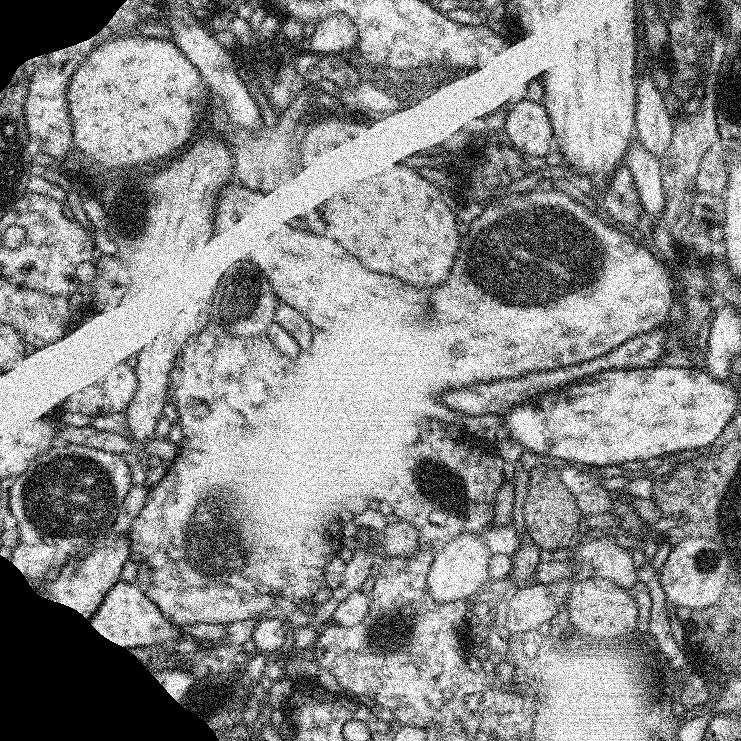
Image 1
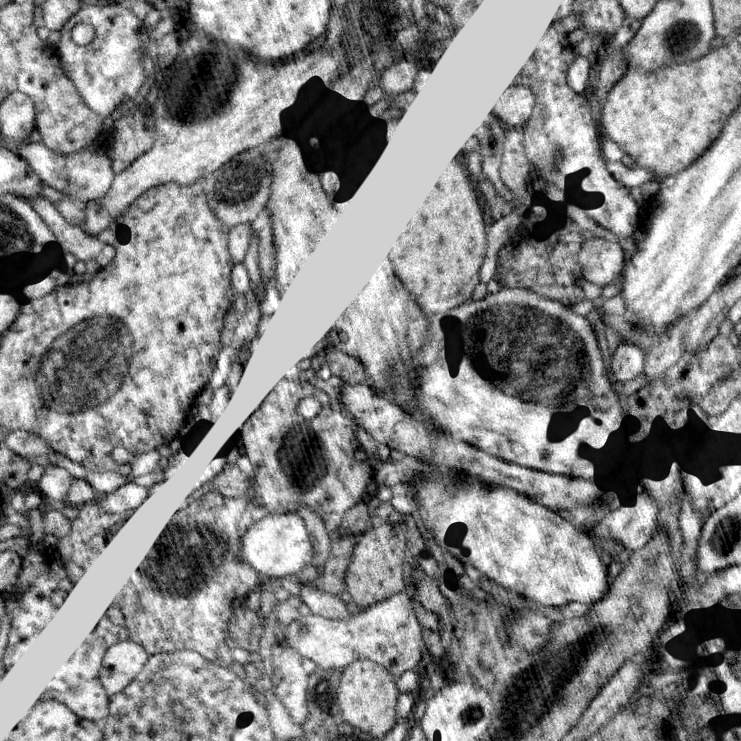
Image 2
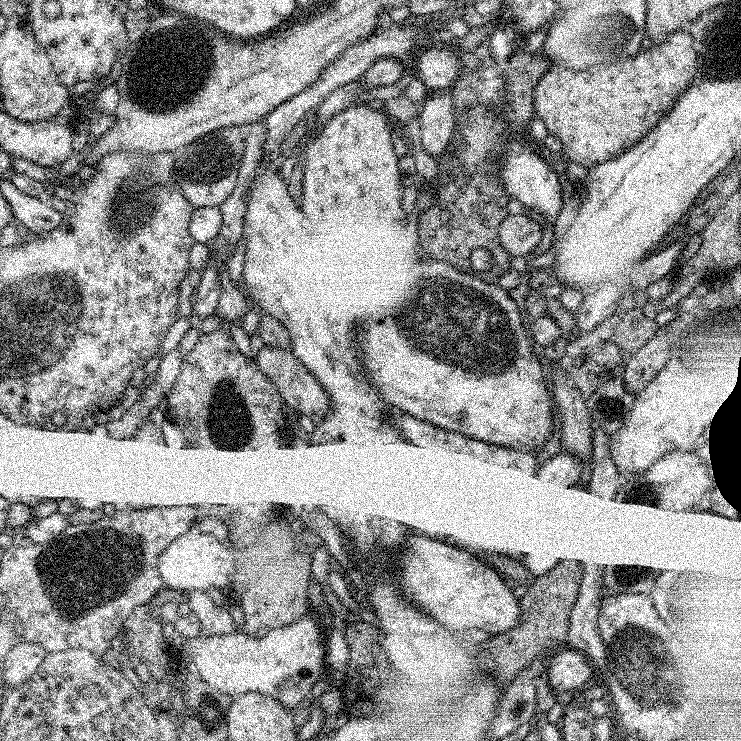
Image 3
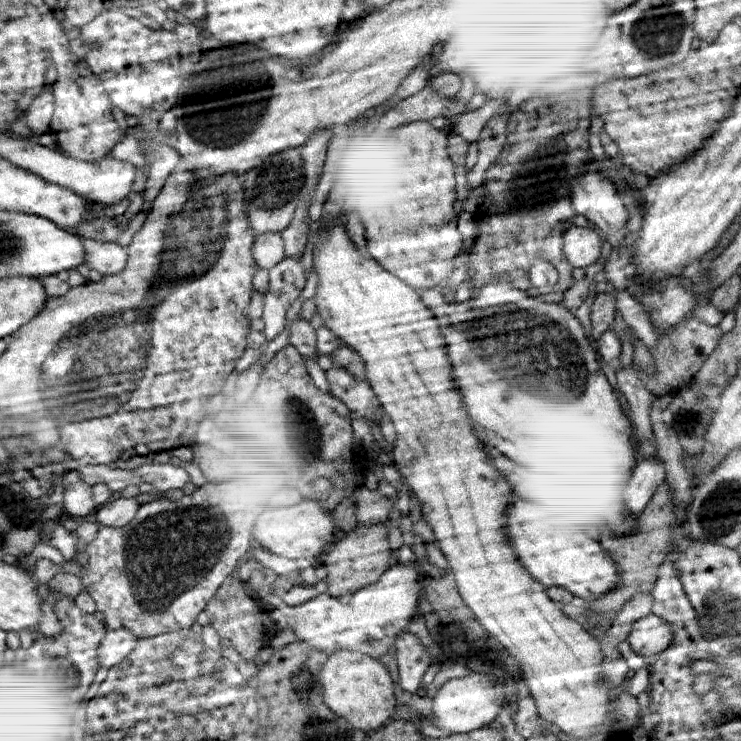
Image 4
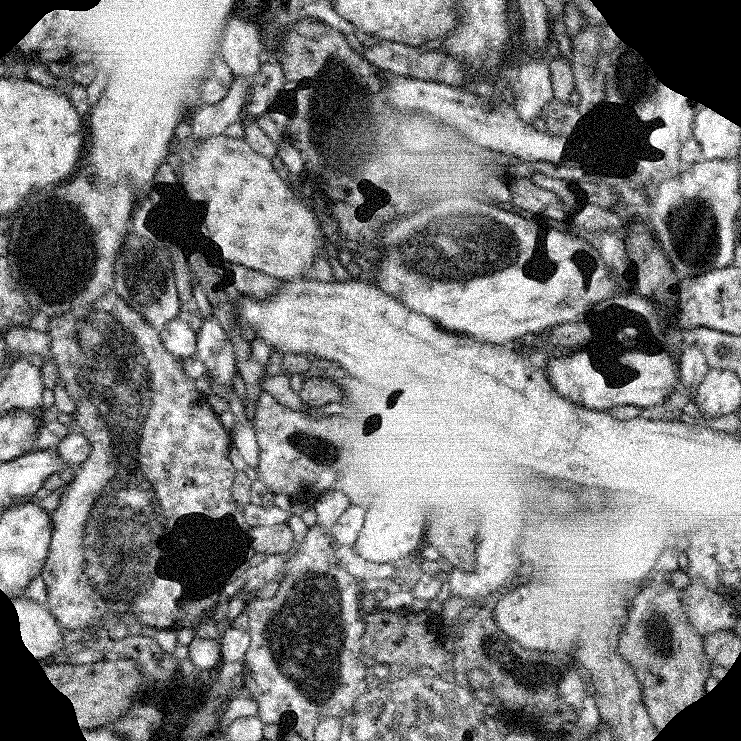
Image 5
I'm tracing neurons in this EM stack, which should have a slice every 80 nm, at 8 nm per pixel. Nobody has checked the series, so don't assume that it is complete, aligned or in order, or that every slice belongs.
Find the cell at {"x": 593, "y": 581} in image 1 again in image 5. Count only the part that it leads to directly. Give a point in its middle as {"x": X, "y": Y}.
{"x": 538, "y": 616}

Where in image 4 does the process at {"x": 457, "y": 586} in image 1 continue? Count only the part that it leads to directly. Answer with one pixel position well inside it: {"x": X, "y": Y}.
{"x": 299, "y": 533}

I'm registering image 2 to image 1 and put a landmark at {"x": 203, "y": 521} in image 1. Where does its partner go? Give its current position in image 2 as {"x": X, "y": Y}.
{"x": 79, "y": 346}

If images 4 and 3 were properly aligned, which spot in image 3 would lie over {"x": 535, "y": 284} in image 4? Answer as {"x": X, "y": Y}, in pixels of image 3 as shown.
{"x": 472, "y": 267}

